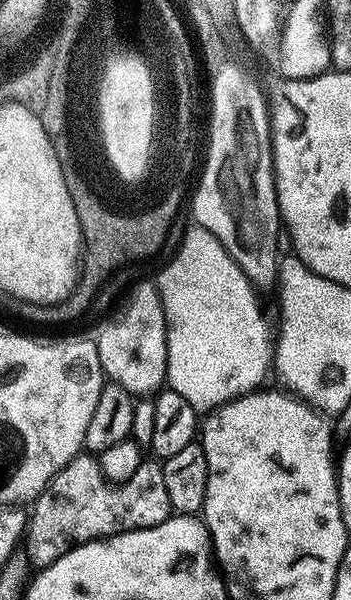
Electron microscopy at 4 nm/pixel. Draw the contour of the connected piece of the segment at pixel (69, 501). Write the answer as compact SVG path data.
M94 456L73 458L47 484L47 490L36 497L30 510L28 532L31 547L27 550L30 564L35 567L52 565L70 549L90 541L117 537L134 529L151 529L172 516L169 491L165 491L163 466L158 460L145 459L128 481L110 483L104 480Z

